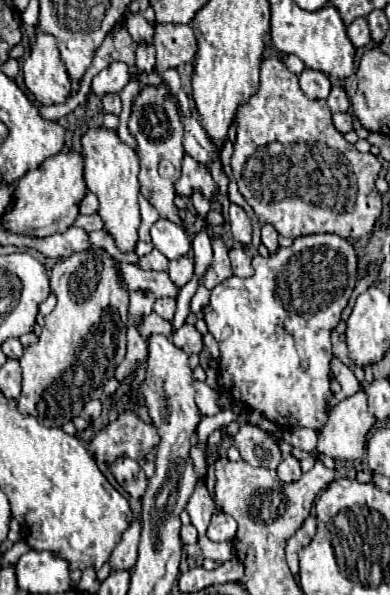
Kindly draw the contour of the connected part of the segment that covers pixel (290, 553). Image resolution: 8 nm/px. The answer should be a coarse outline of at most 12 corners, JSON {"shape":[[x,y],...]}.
{"shape":[[310,516],[286,544],[286,560],[298,574],[298,552],[314,538],[316,518]]}

